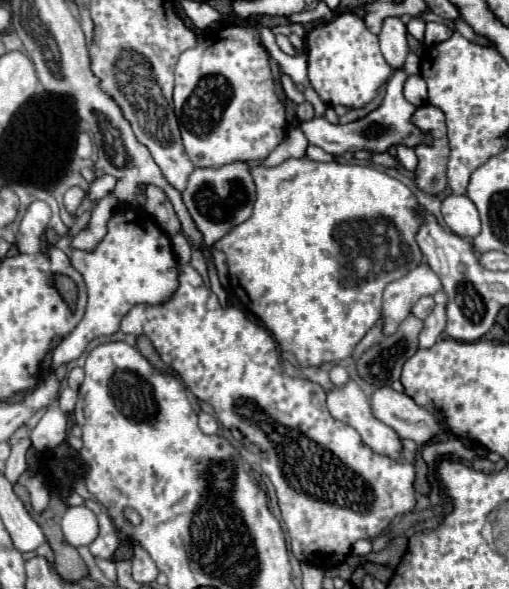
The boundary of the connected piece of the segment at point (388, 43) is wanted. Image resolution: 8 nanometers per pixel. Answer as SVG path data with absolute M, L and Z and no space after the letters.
M385 18L383 30L379 34L381 42L381 52L389 66L401 68L403 60L407 56L407 38L405 38L405 24L399 18Z

